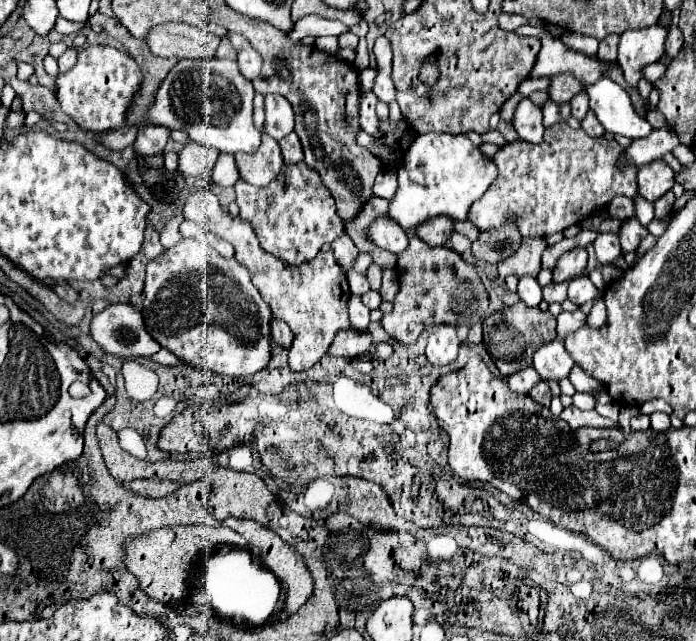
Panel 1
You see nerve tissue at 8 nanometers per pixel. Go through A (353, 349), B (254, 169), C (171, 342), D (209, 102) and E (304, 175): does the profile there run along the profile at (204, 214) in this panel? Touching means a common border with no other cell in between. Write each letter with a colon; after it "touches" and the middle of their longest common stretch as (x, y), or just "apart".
A: touches (333, 336)
B: apart
C: touches (254, 285)
D: apart
E: touches (270, 252)

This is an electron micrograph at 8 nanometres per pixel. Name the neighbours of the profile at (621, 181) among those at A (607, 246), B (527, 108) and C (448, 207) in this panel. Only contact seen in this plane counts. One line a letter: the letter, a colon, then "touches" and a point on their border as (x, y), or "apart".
A: apart
B: touches (534, 143)
C: touches (486, 187)

